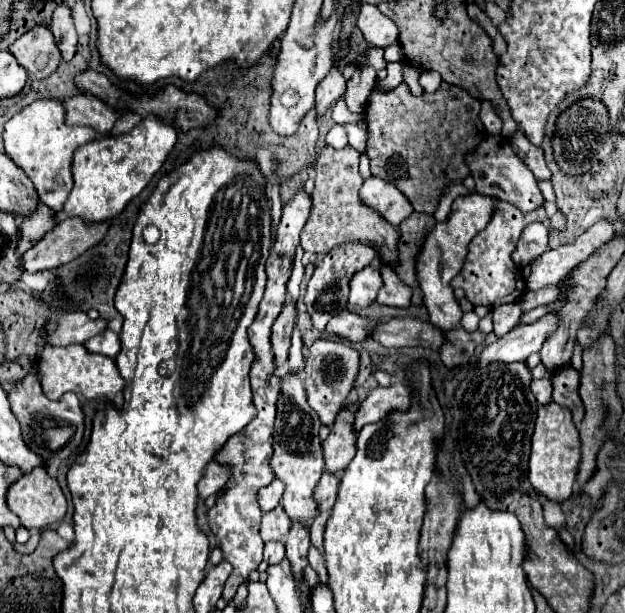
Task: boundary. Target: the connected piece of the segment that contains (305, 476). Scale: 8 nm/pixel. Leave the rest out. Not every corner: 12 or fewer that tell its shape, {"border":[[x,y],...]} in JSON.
{"border":[[284,375],[274,427],[282,507],[304,527],[320,513],[320,419]]}

